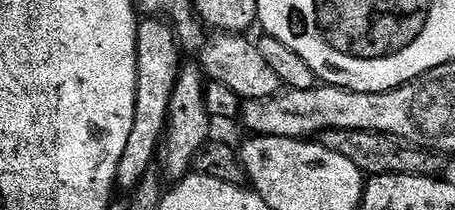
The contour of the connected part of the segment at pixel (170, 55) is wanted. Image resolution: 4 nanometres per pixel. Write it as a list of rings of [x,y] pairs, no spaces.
[[[147,16],[139,23],[137,32],[137,104],[133,116],[133,132],[129,132],[129,144],[125,144],[125,156],[117,164],[116,187],[130,192],[138,186],[147,171],[152,169],[155,149],[160,149],[167,128],[169,100],[179,79],[181,47],[170,22],[159,16]]]

